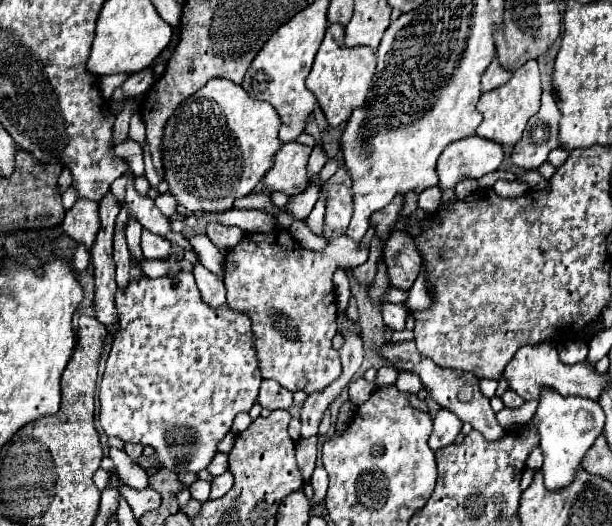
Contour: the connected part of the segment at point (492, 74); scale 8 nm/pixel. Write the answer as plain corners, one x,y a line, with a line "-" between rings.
494,57
492,63
488,65
488,69
486,69
484,75
482,75
482,91
490,91
490,89
494,89
494,87
500,87
500,85
508,83
508,81
510,81
510,75
512,75
512,73
508,73
508,71
498,63
498,59

